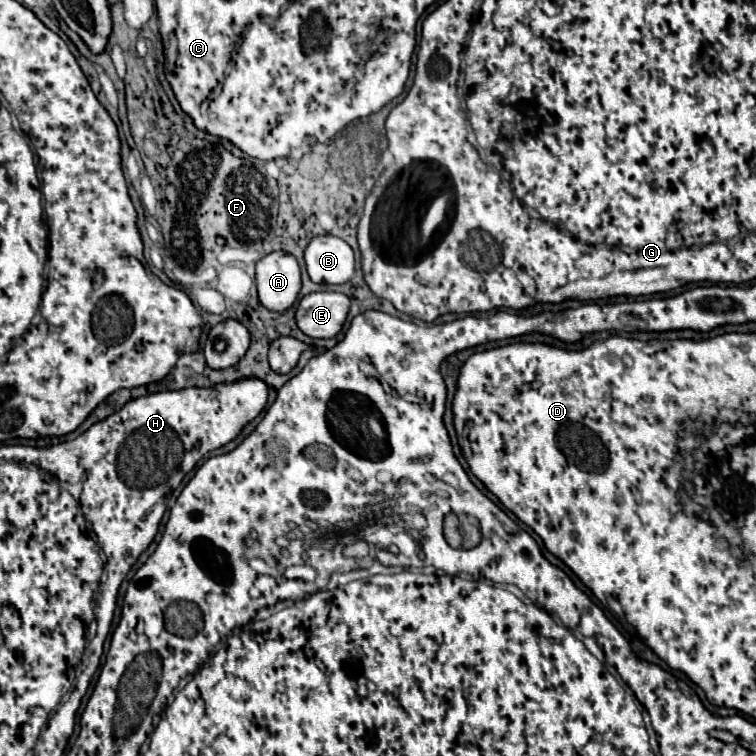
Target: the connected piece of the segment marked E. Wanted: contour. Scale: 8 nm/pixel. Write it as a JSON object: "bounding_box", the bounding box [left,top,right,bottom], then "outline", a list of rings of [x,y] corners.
{"bounding_box":[296,293,350,339],"outline":[[[310,293],[296,311],[296,321],[302,333],[312,339],[336,337],[350,311],[350,299],[344,293]]]}

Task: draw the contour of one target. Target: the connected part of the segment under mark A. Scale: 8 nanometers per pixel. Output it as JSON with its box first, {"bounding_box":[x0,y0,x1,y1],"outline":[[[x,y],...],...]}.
{"bounding_box":[256,251,302,311],"outline":[[[274,251],[256,263],[260,303],[270,311],[286,311],[298,299],[302,277],[294,255]]]}

